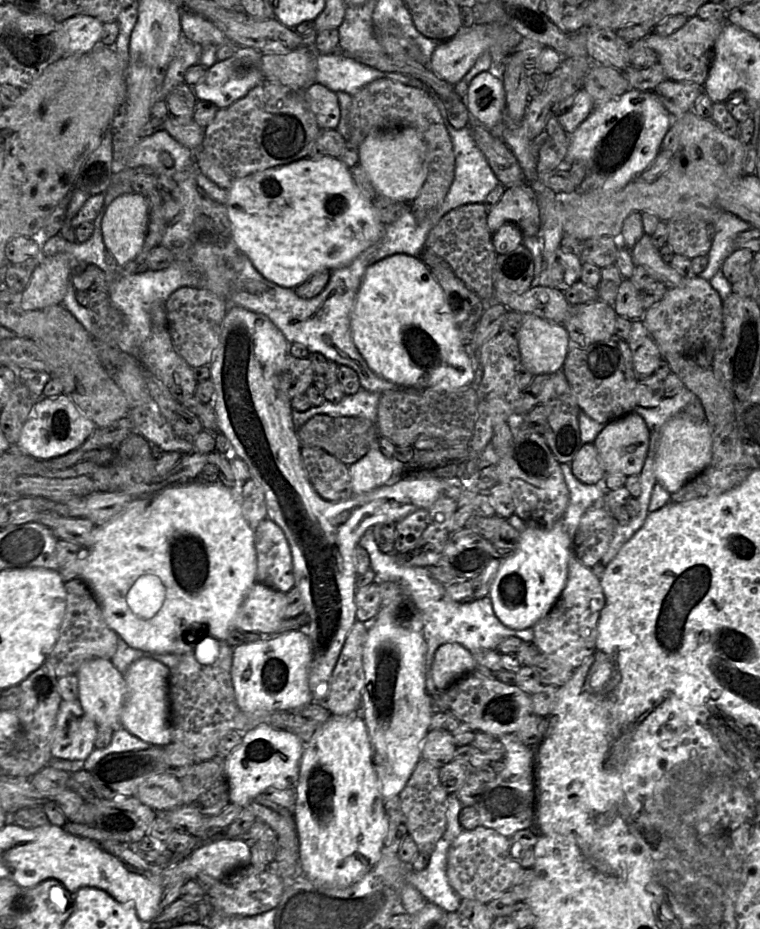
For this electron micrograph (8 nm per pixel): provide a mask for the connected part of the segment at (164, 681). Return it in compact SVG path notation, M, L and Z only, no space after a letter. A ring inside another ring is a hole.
M141 658L130 665L123 675L127 693L120 715L121 727L152 747L164 747L172 742L168 699L169 669L162 663Z

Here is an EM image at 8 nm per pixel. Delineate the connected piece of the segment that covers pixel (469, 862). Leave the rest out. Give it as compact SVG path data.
M483 826L455 838L448 851L447 877L461 899L487 904L511 888L523 868L510 855L509 845L509 838Z

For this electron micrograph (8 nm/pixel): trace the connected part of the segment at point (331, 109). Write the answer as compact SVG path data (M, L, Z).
M313 83L304 91L305 99L320 129L335 130L340 118L336 93L319 83Z

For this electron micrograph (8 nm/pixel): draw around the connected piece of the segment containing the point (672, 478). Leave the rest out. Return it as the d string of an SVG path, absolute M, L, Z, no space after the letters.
M683 412L669 419L660 430L654 460L657 484L662 485L670 494L673 494L698 477L711 461L712 443L712 433L707 421L692 420Z

